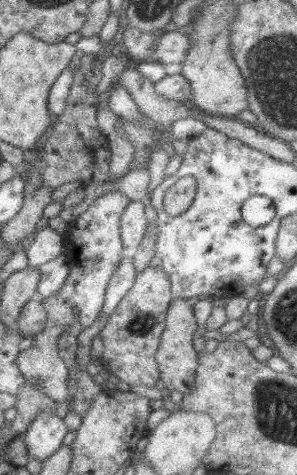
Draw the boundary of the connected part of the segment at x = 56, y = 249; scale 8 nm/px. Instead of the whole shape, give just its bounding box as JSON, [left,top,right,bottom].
[25,227,65,268]

